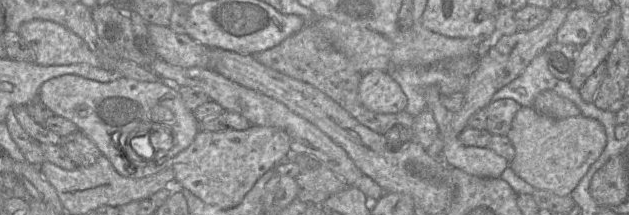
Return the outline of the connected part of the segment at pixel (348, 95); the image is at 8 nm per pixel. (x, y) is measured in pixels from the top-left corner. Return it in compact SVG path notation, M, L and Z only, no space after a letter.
M306 24L277 46L254 56L260 64L299 81L308 83L338 103L352 117L374 132L383 135L395 125L412 127L414 117L402 111L395 114L375 113L363 106L358 86L364 74L358 72L348 58L318 29Z

